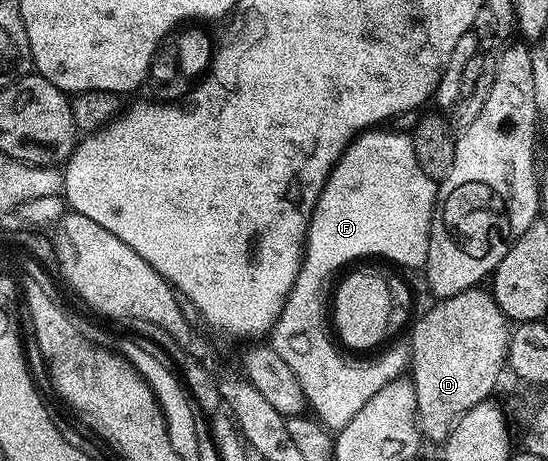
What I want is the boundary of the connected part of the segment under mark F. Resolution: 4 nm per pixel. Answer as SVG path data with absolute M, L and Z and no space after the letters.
M367 129L354 136L330 170L326 184L322 186L322 192L314 202L314 211L310 214L306 245L302 252L302 267L296 273L296 281L272 328L272 346L276 353L280 353L280 357L284 357L288 369L296 373L296 381L300 381L300 389L304 391L309 410L327 429L341 429L348 425L348 421L352 421L352 417L356 417L356 413L364 409L368 397L380 393L384 385L399 378L410 365L410 345L406 341L388 348L375 363L345 363L341 355L343 352L336 346L328 330L326 282L329 281L330 274L337 267L344 266L349 259L358 259L361 255L383 255L391 264L397 265L400 235L404 231L404 203L416 203L416 175L420 169L420 161L416 161L414 140L409 134L382 130L386 129Z

